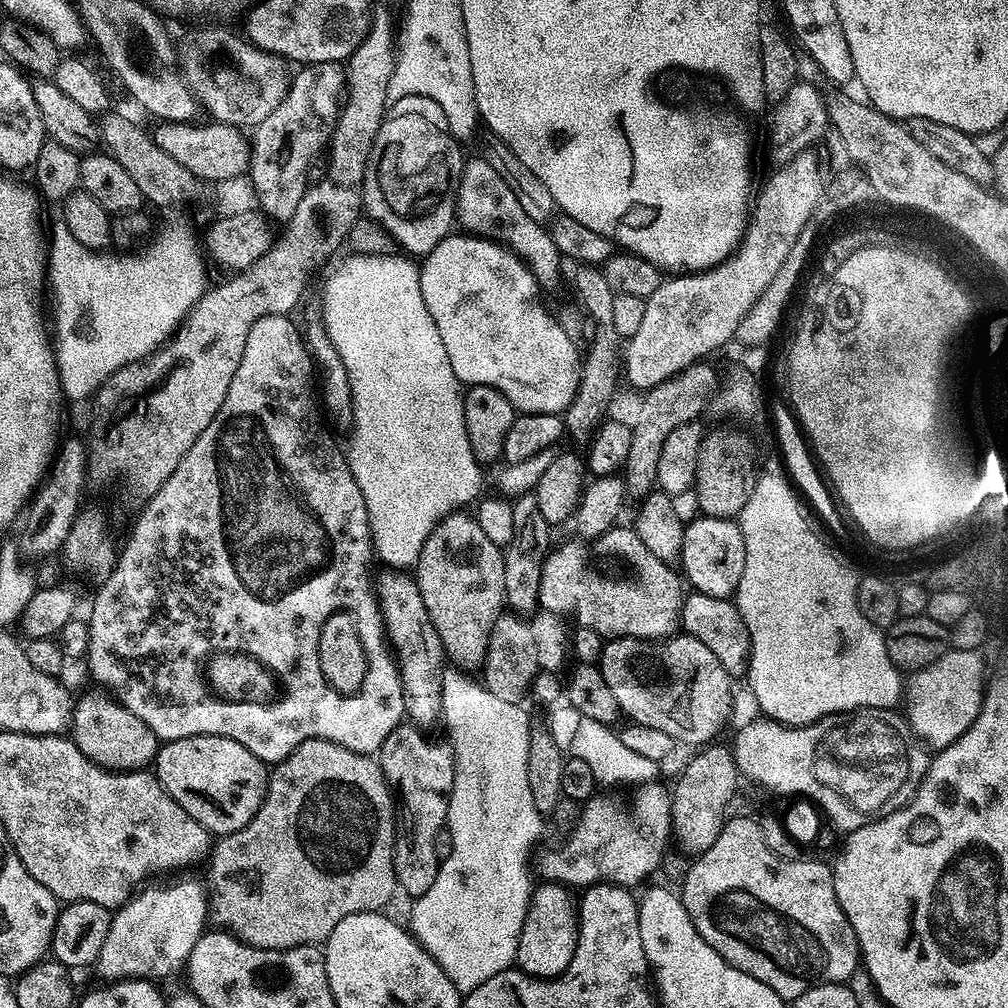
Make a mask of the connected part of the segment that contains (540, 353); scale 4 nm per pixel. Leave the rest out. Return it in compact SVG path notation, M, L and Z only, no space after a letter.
M449 234L442 242L438 242L438 246L434 246L434 250L423 257L422 263L419 265L422 302L426 302L426 310L430 310L430 318L434 318L434 326L438 326L438 335L442 338L442 346L446 346L446 358L450 358L450 366L454 370L454 374L460 379L461 385L464 386L474 384L494 386L494 390L498 390L512 403L512 407L516 409L517 413L563 413L570 406L575 391L578 390L582 356L578 351L578 345L566 338L566 333L562 330L562 326L559 325L555 315L544 309L542 301L536 300L536 287L538 287L536 275L528 269L528 265L511 248L505 245L473 234L456 235Z

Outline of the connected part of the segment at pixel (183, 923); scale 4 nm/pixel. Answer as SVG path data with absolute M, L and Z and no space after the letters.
M176 880L173 884L164 884L161 888L148 888L137 891L127 904L115 909L110 934L102 942L98 969L108 976L109 981L118 980L151 980L161 982L167 976L180 972L184 963L193 959L198 938L203 936L210 920L210 896L196 880Z

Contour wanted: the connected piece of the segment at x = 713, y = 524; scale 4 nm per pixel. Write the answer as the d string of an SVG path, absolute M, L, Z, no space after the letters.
M701 515L685 527L678 564L682 569L683 579L689 585L692 583L691 587L695 591L714 598L729 599L742 578L742 566L745 562L746 552L740 525L735 519L723 520Z

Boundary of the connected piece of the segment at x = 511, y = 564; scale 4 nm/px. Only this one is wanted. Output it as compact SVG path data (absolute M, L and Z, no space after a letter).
M535 491L515 497L512 509L514 510L514 535L511 536L510 542L503 545L502 548L504 554L504 581L506 582L504 599L507 607L513 613L528 614L524 612L537 611L538 608L540 574L544 565L544 558L550 551L550 543L548 544L550 526L538 510L538 498Z

